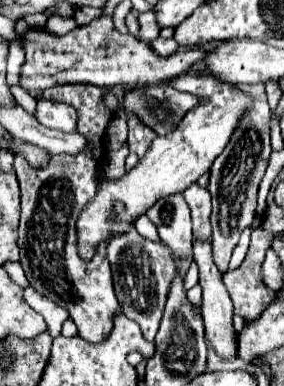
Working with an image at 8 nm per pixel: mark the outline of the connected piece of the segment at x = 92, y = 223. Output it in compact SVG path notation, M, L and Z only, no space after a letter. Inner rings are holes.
M185 73L173 77L169 83L159 83L159 87L163 85L171 85L177 91L197 95L199 107L193 107L175 131L165 137L155 137L147 153L131 171L127 171L119 179L107 179L107 183L99 187L95 197L89 199L89 203L81 209L77 219L77 251L83 261L91 261L101 243L107 245L113 237L127 233L135 219L147 213L147 209L151 209L161 197L183 193L191 183L207 173L211 161L215 161L215 157L231 139L235 123L239 123L243 111L251 107L249 95L243 95L243 91L231 87L229 83L215 83L215 79L207 79L207 75ZM117 201L125 205L123 211L113 211L113 205Z

